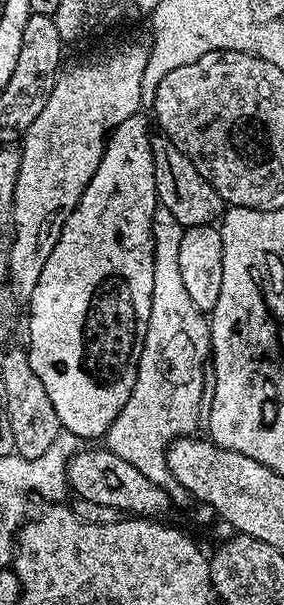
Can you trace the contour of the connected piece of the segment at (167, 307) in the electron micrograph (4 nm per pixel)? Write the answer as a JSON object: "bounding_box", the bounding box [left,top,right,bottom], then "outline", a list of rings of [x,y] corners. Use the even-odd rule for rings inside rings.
{"bounding_box":[104,209,211,491],"outline":[[[155,209],[152,223],[152,311],[138,360],[136,385],[132,387],[132,395],[128,395],[128,403],[124,403],[124,411],[116,415],[112,427],[104,435],[105,448],[120,455],[120,459],[128,459],[132,467],[144,471],[152,483],[167,491],[173,490],[176,482],[170,473],[166,452],[170,450],[170,442],[199,432],[204,394],[208,389],[208,362],[211,360],[207,314],[193,306],[180,276],[183,228],[166,209]]]}

